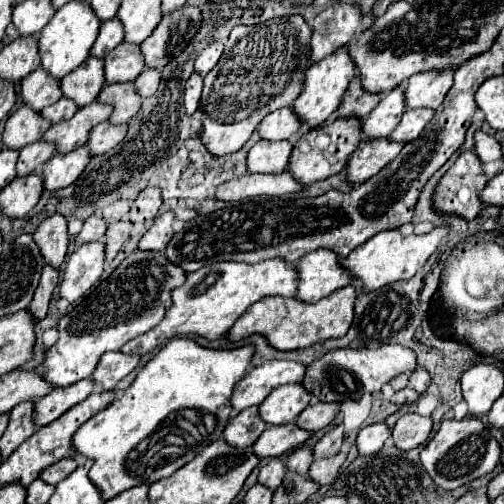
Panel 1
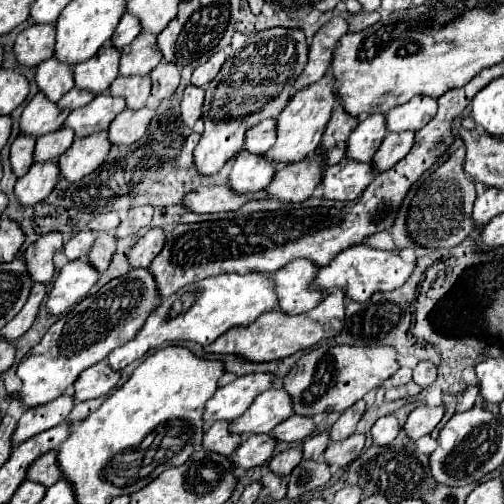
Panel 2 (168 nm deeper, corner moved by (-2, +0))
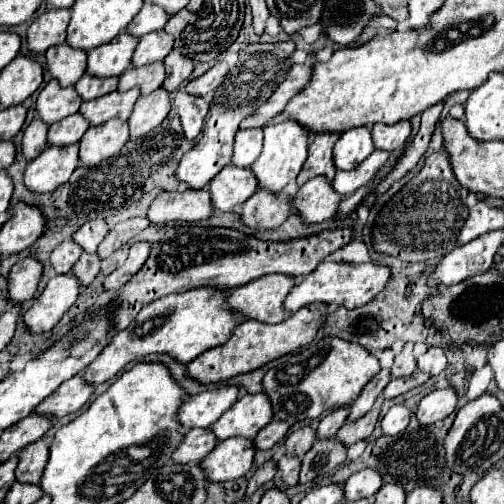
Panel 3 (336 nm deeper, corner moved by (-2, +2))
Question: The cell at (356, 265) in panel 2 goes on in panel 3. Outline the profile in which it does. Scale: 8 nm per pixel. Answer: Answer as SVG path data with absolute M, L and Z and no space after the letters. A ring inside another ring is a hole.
M323 261L313 273L301 277L293 291L285 299L287 313L295 313L297 309L309 303L337 303L347 309L361 307L369 303L377 293L381 293L391 277L391 269L387 265L377 265L373 261L367 263L343 263L343 261Z

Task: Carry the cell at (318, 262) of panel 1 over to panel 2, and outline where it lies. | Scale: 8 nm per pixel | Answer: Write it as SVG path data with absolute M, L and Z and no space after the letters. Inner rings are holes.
M295 259L271 275L275 285L279 309L287 315L299 315L311 311L323 297L323 293L309 291L309 281L317 275L317 267L305 259Z

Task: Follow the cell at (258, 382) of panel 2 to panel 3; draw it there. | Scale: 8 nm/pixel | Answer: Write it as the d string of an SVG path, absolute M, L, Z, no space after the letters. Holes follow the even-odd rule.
M223 385L211 391L197 393L189 397L181 411L179 411L179 421L183 427L211 427L235 401L241 397L243 387L239 385Z

